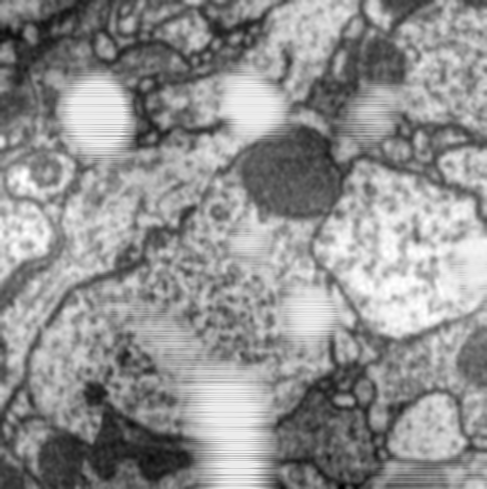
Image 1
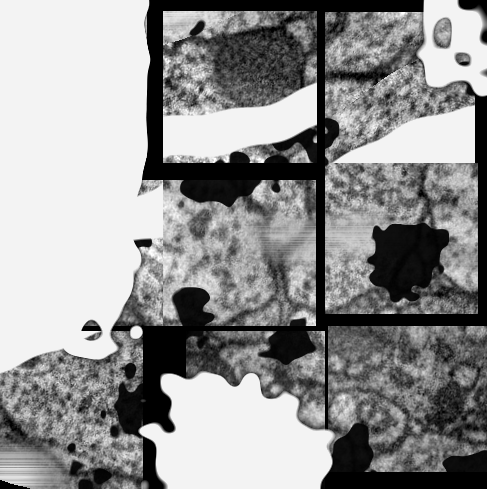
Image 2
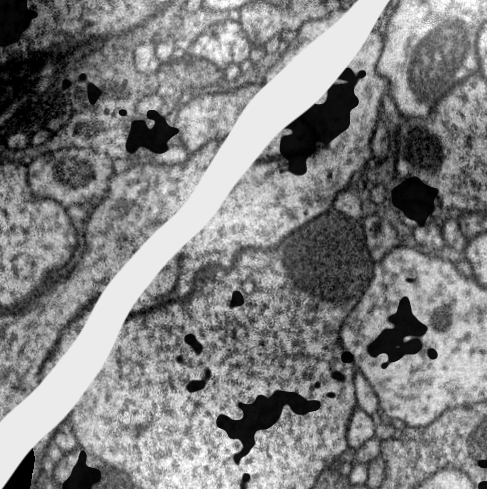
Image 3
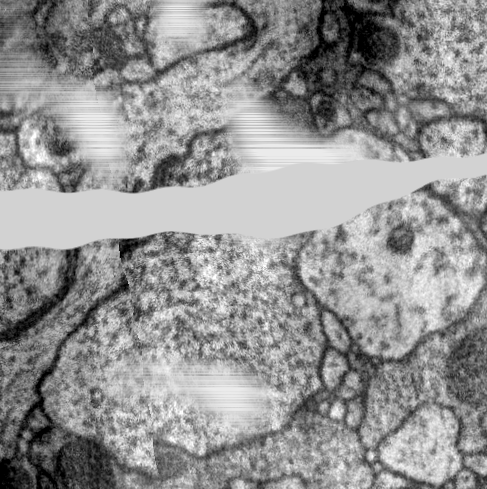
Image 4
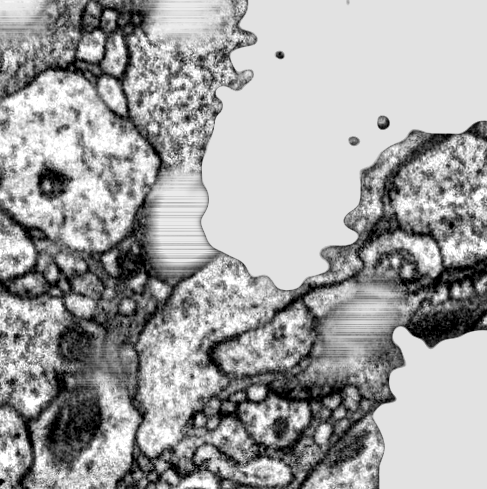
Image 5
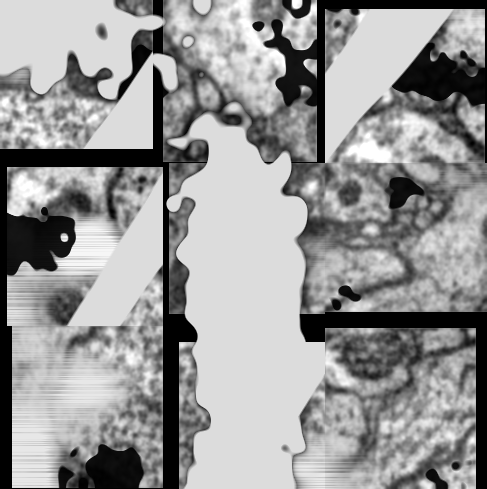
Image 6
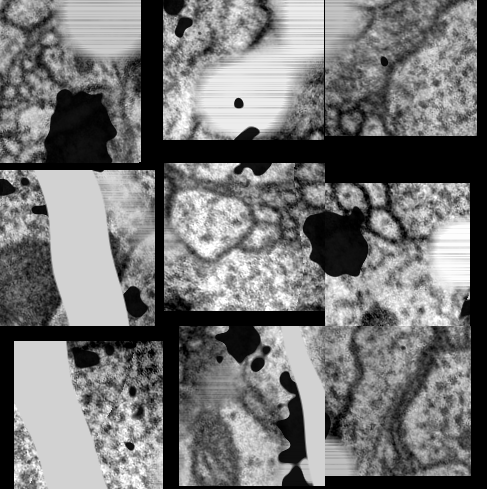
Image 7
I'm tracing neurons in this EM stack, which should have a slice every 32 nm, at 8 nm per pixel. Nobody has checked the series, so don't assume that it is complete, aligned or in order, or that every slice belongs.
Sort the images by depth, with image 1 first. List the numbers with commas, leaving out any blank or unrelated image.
1, 2, 3, 4, 5, 6, 7

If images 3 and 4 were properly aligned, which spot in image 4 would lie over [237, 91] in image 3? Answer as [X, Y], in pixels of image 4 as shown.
[207, 11]

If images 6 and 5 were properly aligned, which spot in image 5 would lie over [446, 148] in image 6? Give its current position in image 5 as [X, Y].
[38, 209]

